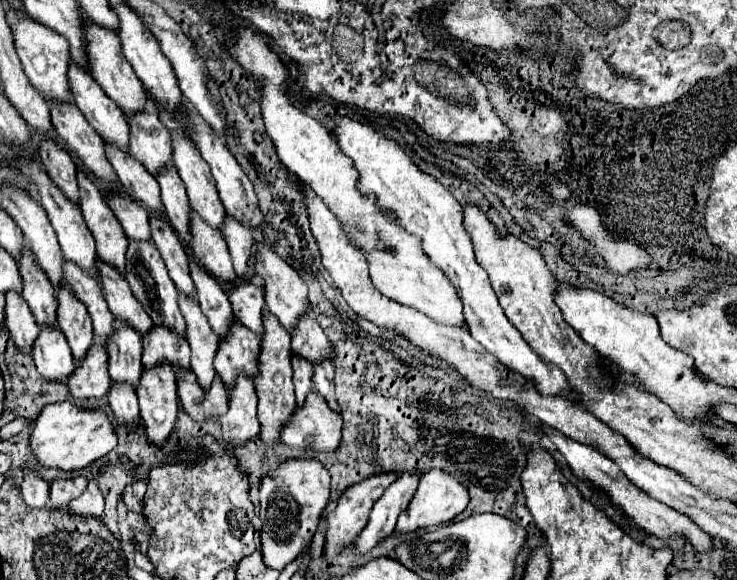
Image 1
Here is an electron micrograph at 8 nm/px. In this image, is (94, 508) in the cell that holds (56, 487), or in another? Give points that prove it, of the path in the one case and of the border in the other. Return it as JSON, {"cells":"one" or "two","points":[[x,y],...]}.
{"cells":"two","points":[[68,513],[71,502],[82,496],[82,493],[87,489],[89,481]]}

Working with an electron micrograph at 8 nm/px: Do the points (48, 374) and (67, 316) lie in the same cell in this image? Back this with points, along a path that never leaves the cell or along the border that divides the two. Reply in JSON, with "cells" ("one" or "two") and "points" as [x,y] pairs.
{"cells":"two","points":[[57,328],[60,328],[62,330],[62,333],[66,336],[66,341],[70,346],[71,354],[73,355],[74,361],[76,362],[77,366]]}

